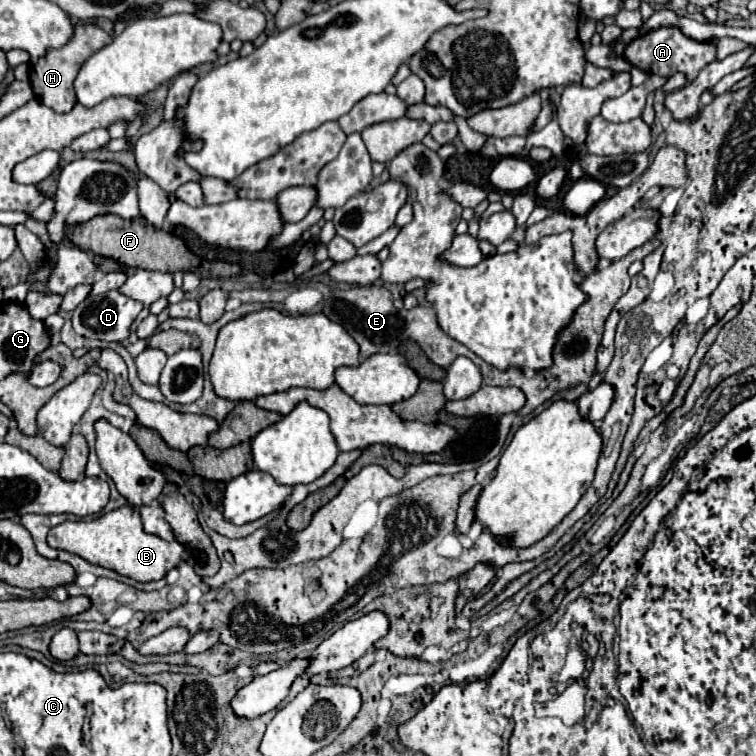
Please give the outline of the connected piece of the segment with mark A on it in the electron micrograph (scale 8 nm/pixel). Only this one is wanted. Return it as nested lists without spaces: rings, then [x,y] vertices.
[[[659,27],[659,29],[653,29],[653,31],[633,39],[625,49],[625,59],[633,67],[643,69],[645,73],[657,73],[657,75],[671,77],[673,73],[681,71],[687,75],[689,81],[693,81],[697,77],[697,73],[715,59],[715,55],[713,55],[711,43],[693,41],[693,39],[685,37],[677,27]]]

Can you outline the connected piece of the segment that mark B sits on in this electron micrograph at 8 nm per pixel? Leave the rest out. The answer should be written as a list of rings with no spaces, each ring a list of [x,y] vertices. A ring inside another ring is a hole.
[[[125,505],[119,507],[111,513],[103,513],[95,519],[89,521],[65,521],[49,531],[47,537],[49,547],[61,549],[73,555],[83,557],[91,565],[101,565],[107,569],[117,571],[119,575],[131,577],[135,581],[147,583],[147,581],[157,581],[167,575],[177,563],[181,561],[183,547],[177,541],[163,541],[157,535],[149,535],[143,531],[139,509]]]

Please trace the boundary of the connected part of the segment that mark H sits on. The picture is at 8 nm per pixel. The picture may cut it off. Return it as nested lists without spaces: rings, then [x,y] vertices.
[[[93,23],[75,25],[73,37],[69,39],[67,45],[63,45],[59,49],[49,49],[43,57],[39,57],[37,63],[31,65],[29,81],[31,81],[35,99],[41,101],[43,105],[51,107],[57,113],[69,113],[73,109],[73,105],[77,103],[77,99],[73,95],[73,79],[77,77],[77,67],[81,67],[81,63],[85,63],[85,59],[89,59],[89,55],[93,55],[101,47],[109,45],[111,39],[113,37],[109,33],[105,33],[101,27],[97,27]]]

